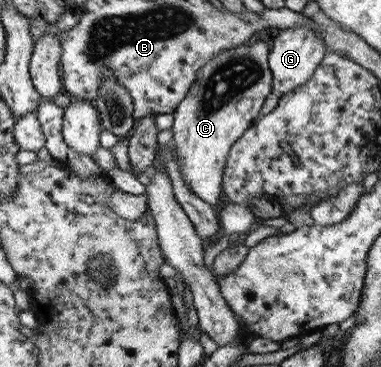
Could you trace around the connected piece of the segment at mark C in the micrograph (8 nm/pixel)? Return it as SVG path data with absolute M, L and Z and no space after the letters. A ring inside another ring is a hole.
M257 39L251 45L241 43L215 53L197 69L193 84L173 112L170 130L173 132L174 157L180 164L183 182L210 205L217 204L221 196L221 179L229 148L257 119L257 112L270 93L268 52L267 44ZM243 98L249 98L251 104L235 108Z

